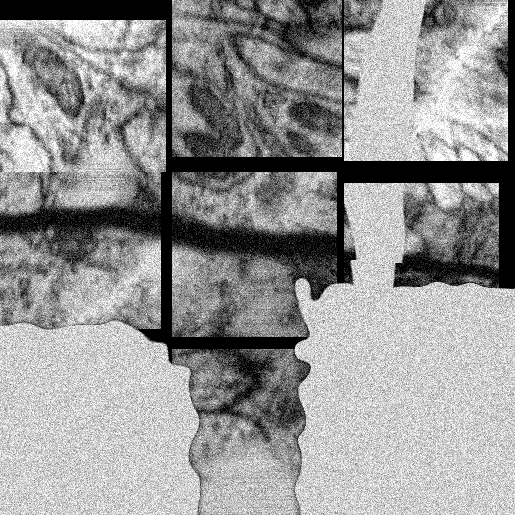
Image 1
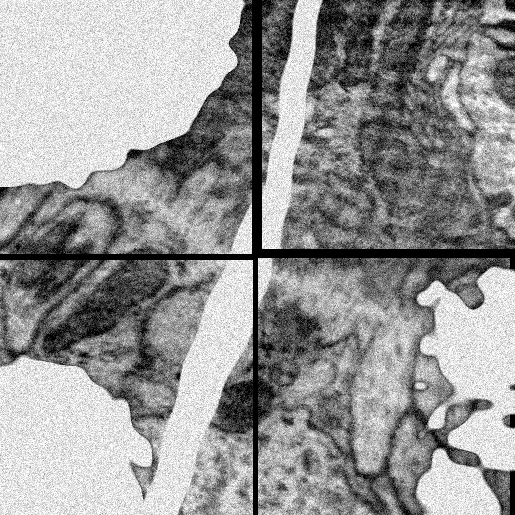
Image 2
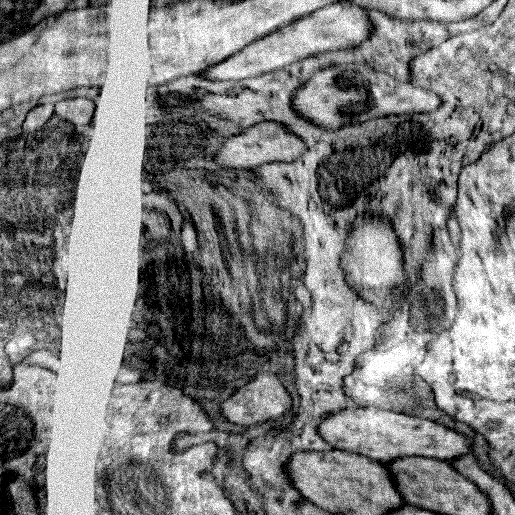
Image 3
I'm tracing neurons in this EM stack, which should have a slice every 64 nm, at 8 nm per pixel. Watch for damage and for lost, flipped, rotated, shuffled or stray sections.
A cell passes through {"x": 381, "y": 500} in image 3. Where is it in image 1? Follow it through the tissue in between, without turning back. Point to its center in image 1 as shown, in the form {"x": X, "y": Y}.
{"x": 216, "y": 446}

